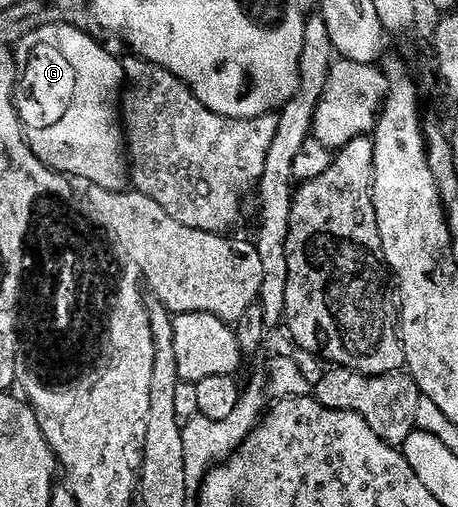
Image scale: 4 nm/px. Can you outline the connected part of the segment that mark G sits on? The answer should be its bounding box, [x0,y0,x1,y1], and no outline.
[16,26,128,192]

